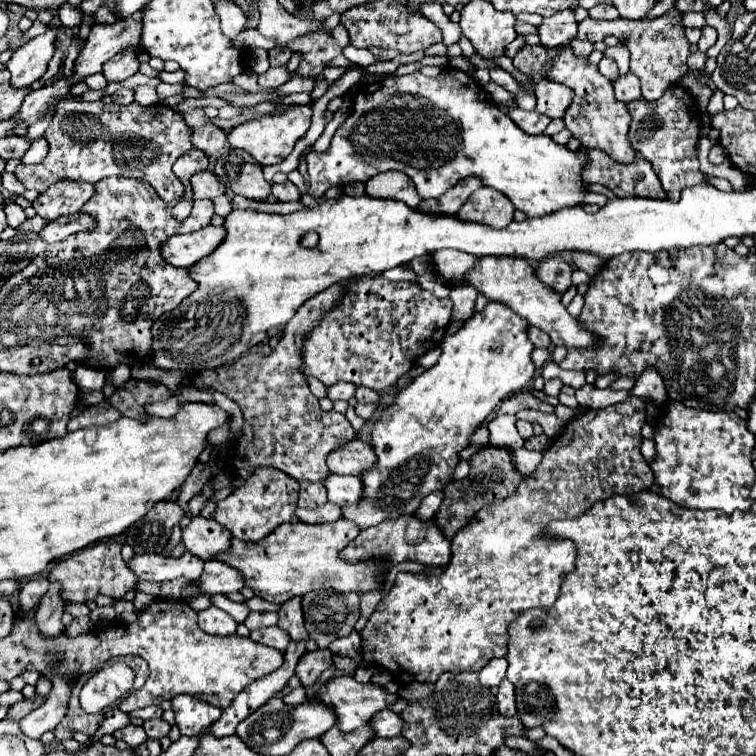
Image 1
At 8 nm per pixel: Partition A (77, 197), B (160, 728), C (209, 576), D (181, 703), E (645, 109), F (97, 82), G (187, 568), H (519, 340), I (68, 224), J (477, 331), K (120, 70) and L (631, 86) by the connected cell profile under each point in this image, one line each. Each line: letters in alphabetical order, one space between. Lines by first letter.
A
B
C
D
E
F
G
H J
I
K
L

